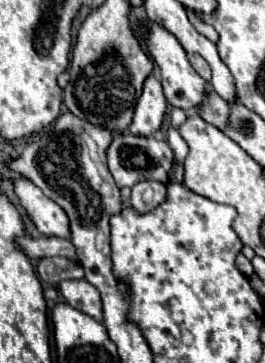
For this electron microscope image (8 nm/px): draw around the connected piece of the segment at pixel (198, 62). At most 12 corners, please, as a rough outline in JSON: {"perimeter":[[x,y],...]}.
{"perimeter":[[188,55],[188,61],[210,83],[210,65],[200,55]]}

